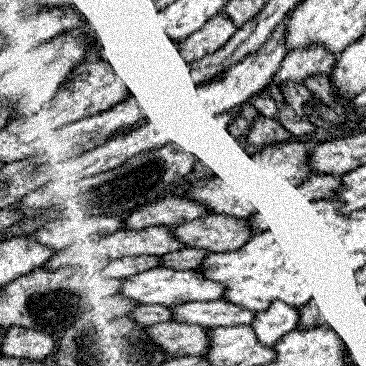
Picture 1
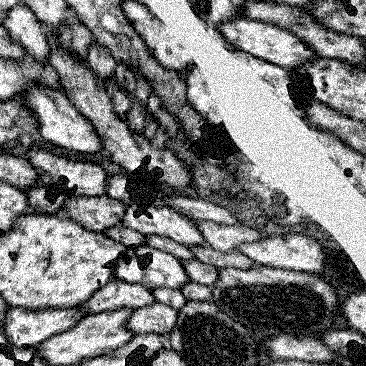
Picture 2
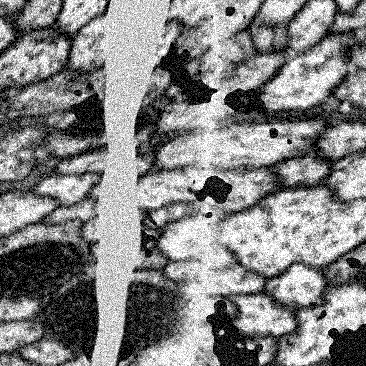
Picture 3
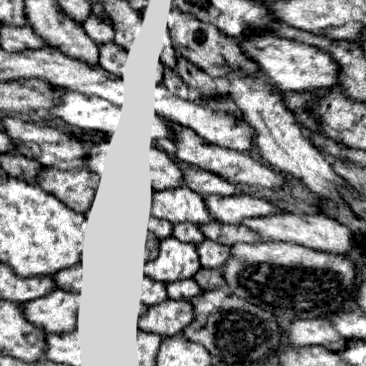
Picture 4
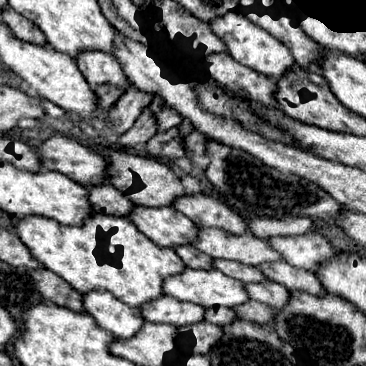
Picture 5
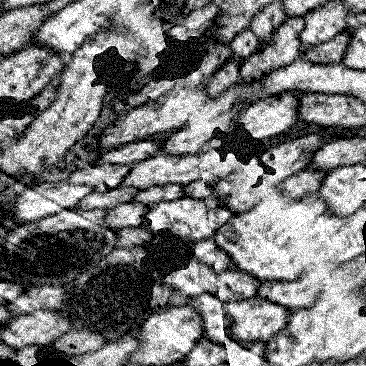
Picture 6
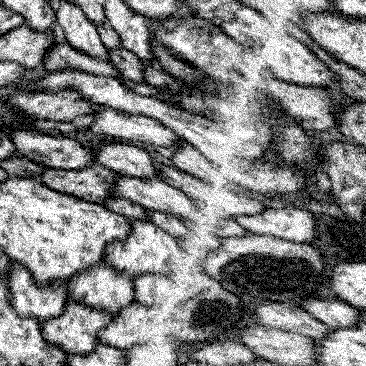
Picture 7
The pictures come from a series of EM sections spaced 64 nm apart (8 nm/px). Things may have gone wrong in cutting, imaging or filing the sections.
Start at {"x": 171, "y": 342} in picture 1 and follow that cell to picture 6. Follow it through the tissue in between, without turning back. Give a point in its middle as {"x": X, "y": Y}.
{"x": 188, "y": 277}

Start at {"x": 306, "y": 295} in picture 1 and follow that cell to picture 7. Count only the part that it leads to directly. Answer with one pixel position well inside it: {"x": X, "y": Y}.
{"x": 27, "y": 216}

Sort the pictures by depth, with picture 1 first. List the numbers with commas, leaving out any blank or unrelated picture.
1, 5, 3, 2, 6, 4, 7

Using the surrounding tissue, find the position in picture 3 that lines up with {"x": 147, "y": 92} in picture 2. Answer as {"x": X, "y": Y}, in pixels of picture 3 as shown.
{"x": 201, "y": 49}

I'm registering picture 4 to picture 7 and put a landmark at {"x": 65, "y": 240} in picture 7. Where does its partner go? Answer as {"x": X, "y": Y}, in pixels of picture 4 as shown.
{"x": 40, "y": 242}

